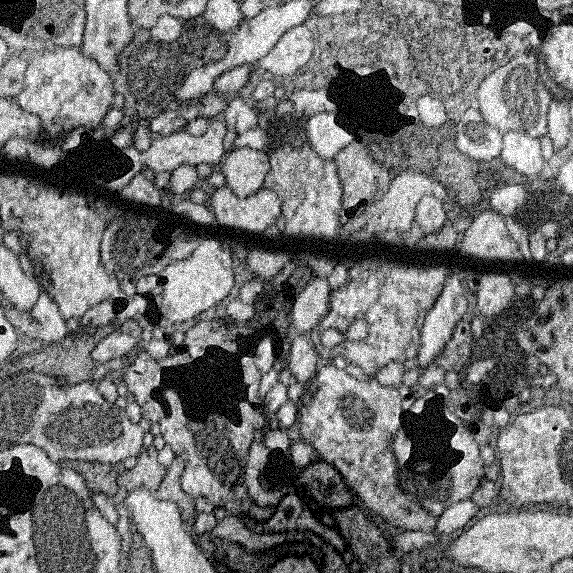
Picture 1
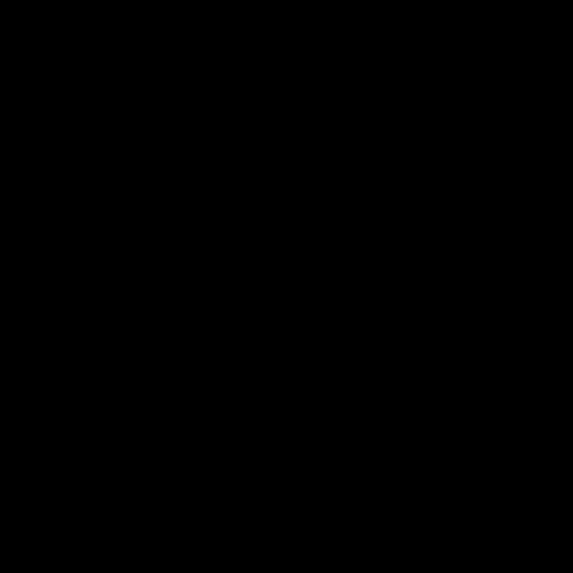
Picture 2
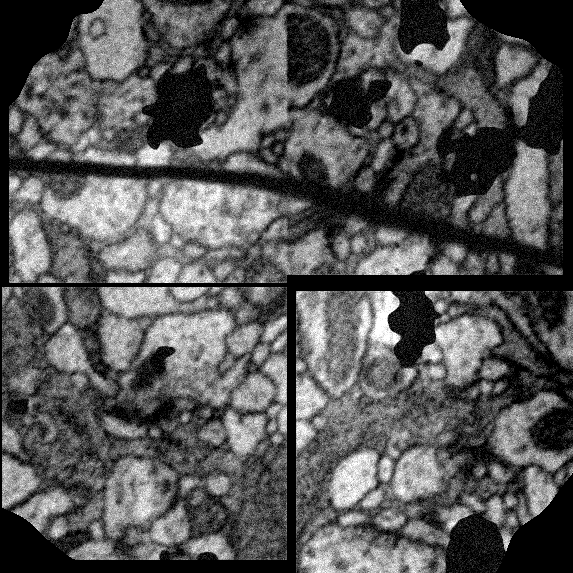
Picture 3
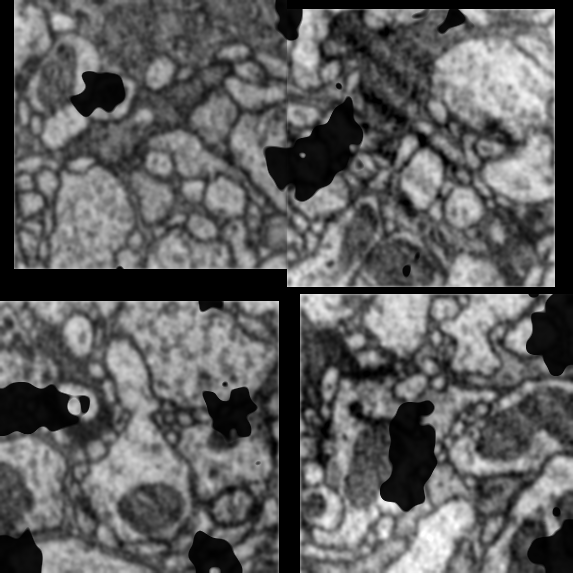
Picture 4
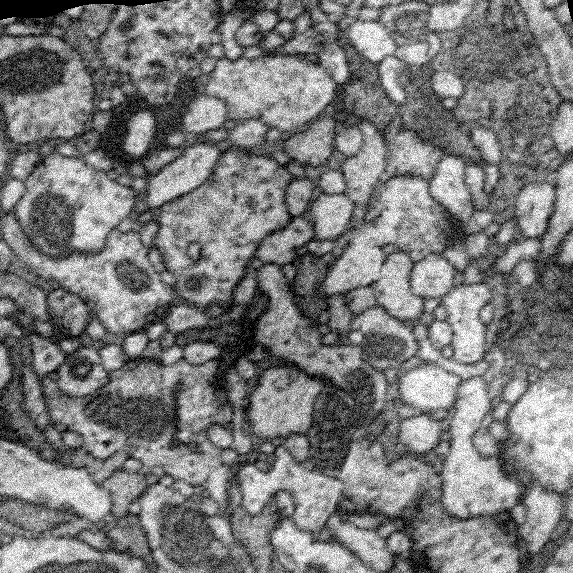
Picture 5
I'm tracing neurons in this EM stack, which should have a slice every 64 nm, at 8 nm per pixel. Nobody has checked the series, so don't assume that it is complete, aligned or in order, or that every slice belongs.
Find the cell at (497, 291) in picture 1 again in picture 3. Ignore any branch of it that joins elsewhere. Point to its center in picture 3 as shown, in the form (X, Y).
(154, 158)

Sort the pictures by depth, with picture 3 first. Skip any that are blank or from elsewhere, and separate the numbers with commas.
3, 4, 5, 1

